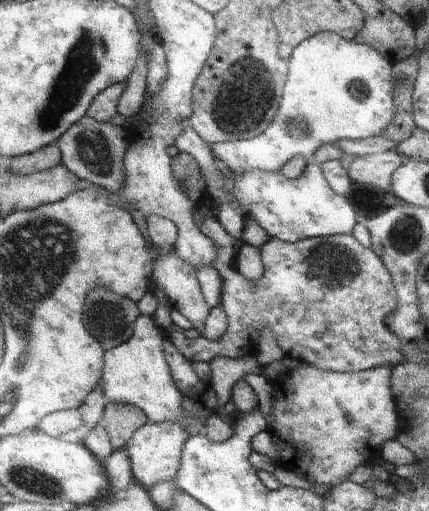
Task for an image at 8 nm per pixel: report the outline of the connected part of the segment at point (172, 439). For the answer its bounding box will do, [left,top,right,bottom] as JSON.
[126,421,192,489]

